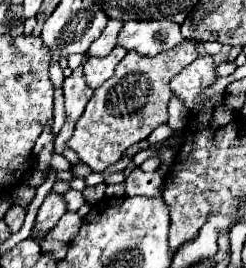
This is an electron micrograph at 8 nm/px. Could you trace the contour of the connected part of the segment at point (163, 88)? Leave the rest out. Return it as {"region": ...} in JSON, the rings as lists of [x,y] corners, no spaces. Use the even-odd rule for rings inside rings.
{"region":[[[183,41],[179,47],[163,51],[157,57],[143,57],[129,51],[117,65],[113,77],[95,89],[83,115],[77,119],[67,147],[73,149],[77,157],[95,173],[103,173],[115,165],[131,145],[147,139],[155,127],[167,123],[167,103],[173,97],[169,81],[197,57],[199,53],[195,41]]]}

